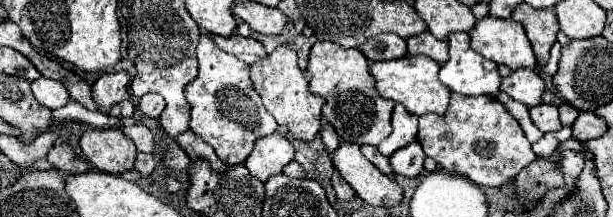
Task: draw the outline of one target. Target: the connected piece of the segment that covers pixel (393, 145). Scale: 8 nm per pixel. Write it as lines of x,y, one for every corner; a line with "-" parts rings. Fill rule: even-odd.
396,104
394,112
392,112
392,128
394,128
392,134
376,146
380,150
380,154
384,154
384,156
390,156
398,148
402,148
402,146
410,144
412,140
416,140
418,118
412,116
402,104

